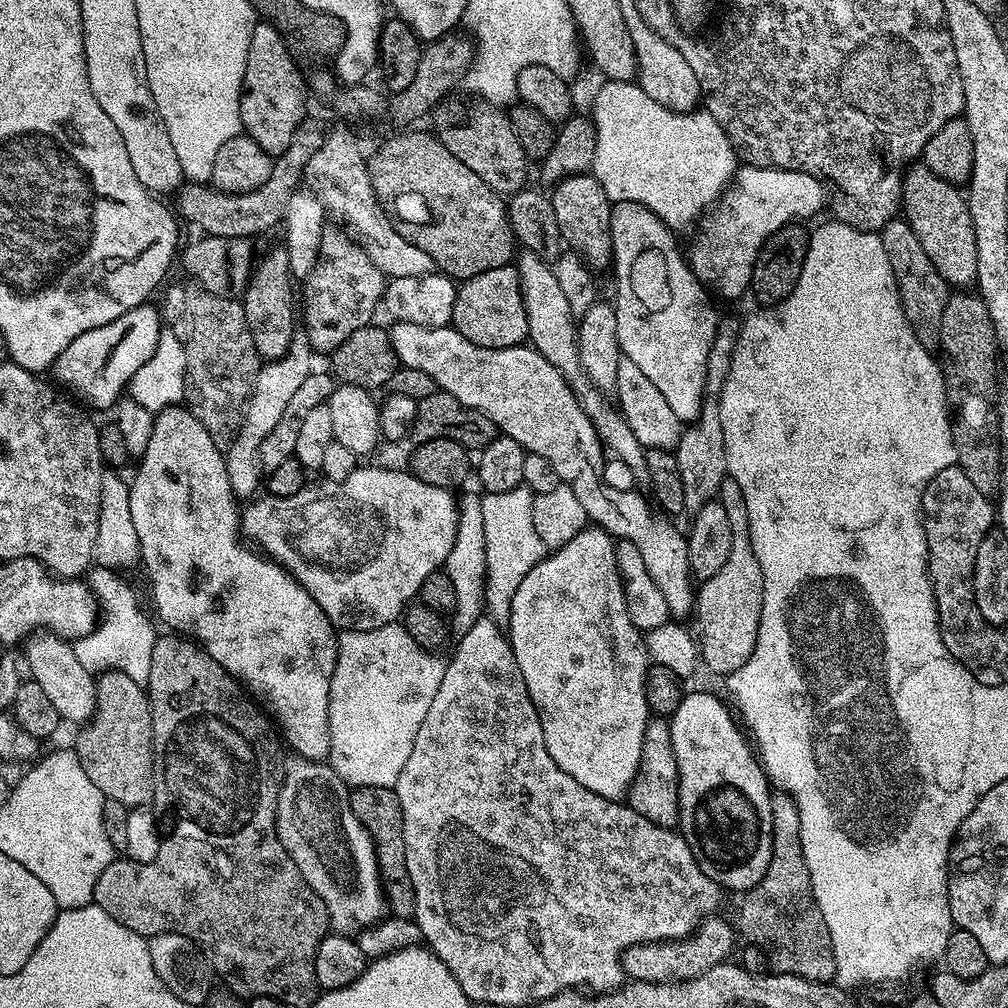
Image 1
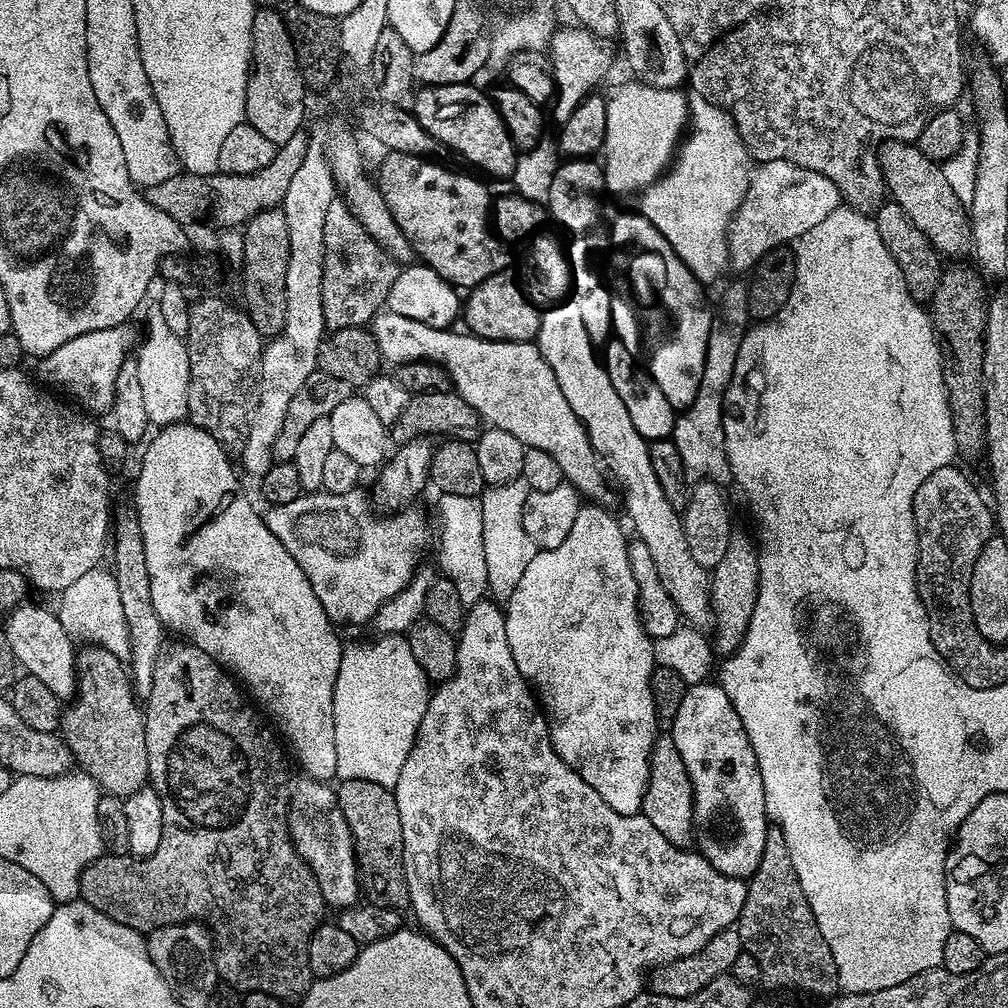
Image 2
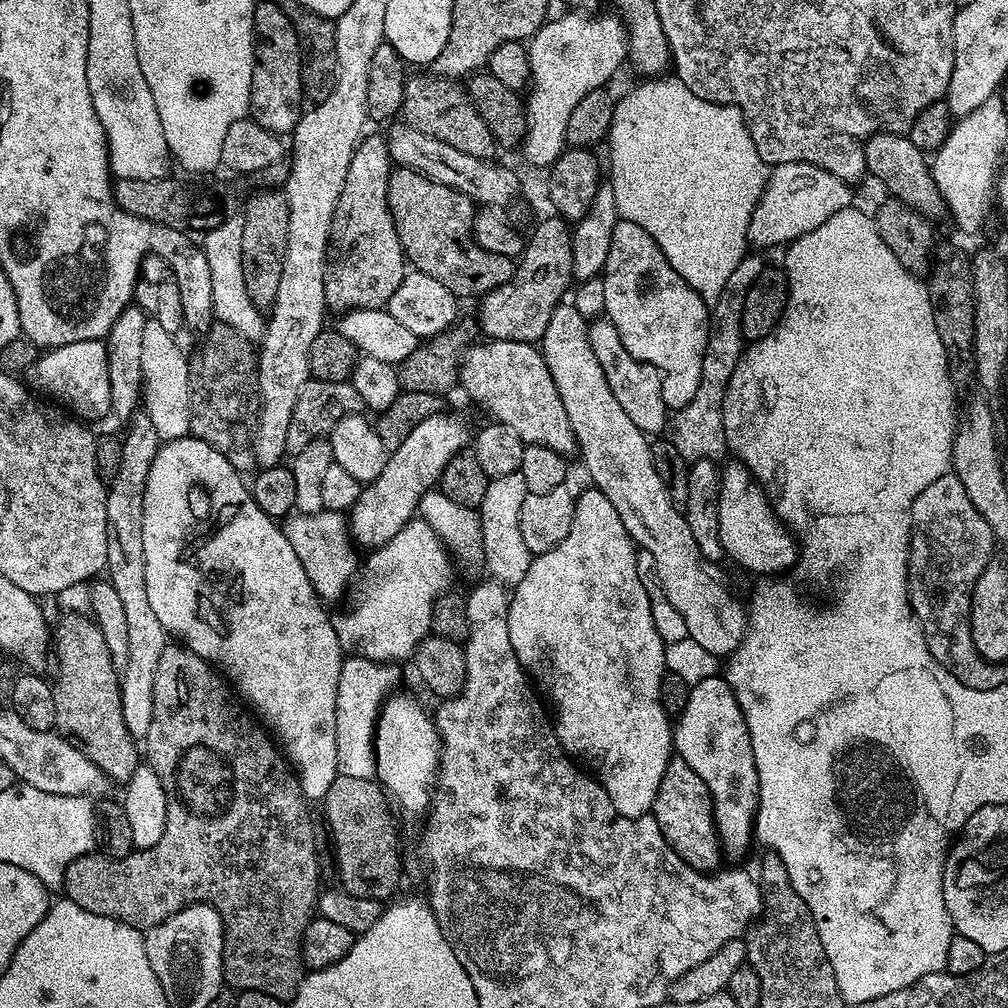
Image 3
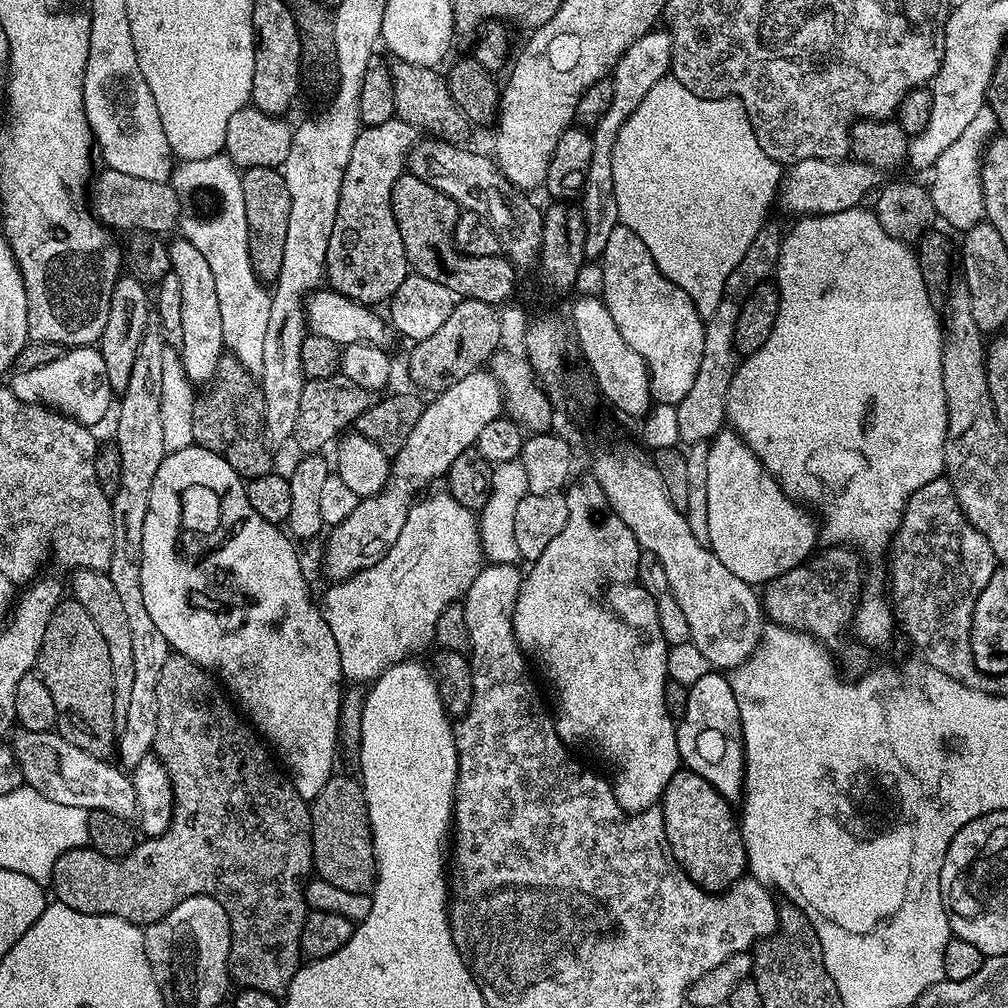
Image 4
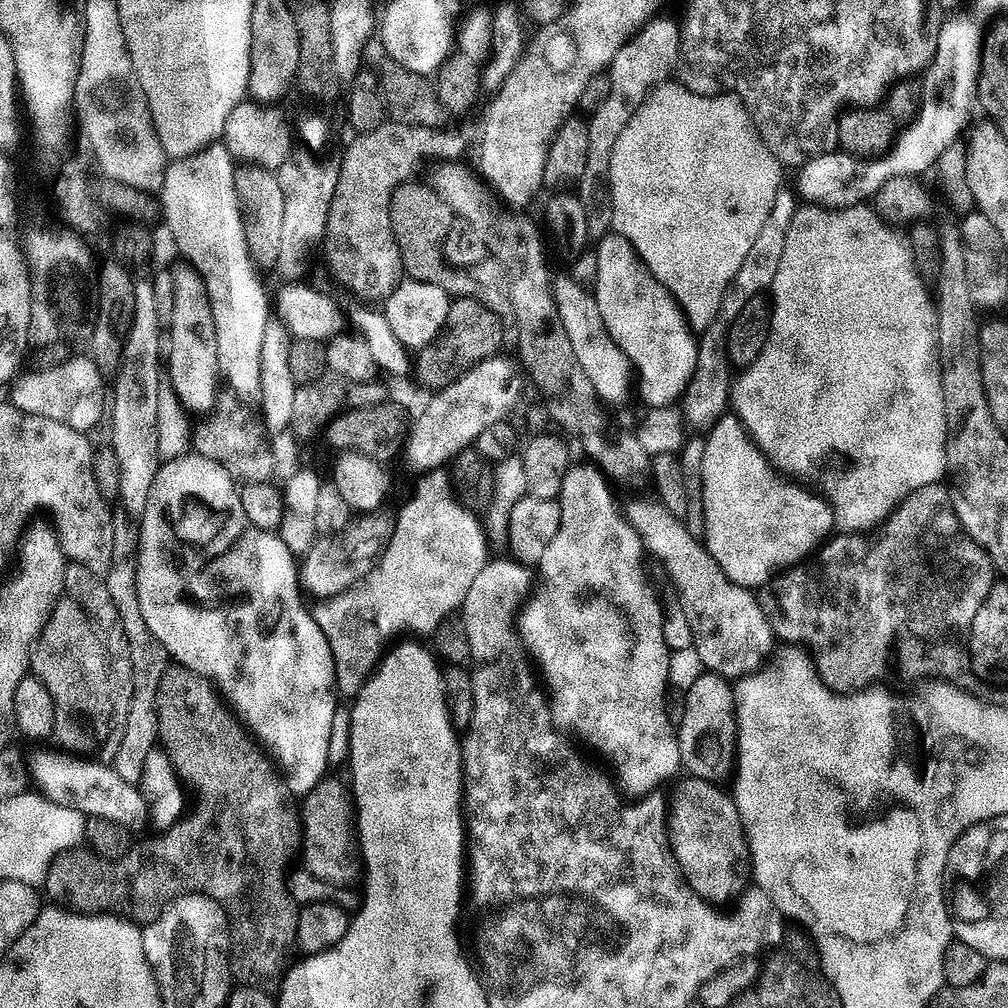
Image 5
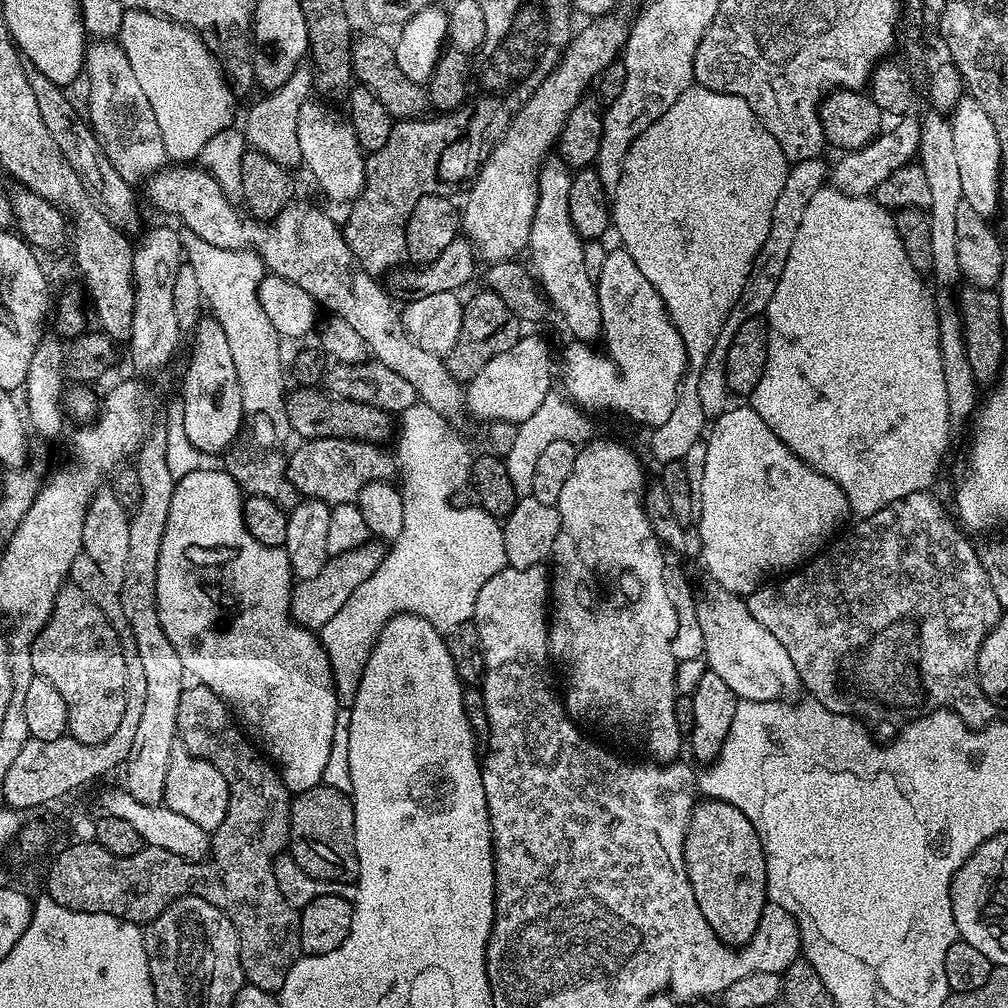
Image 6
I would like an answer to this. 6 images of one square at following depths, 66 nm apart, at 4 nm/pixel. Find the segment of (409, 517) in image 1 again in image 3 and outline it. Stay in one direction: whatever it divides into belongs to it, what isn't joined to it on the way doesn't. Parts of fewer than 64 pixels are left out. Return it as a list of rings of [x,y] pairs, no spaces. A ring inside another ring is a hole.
[[[331,510],[300,512],[289,515],[282,527],[290,546],[294,546],[294,554],[298,554],[306,570],[306,578],[310,578],[316,595],[325,602],[338,599],[347,590],[348,583],[356,572],[357,549],[345,513]]]

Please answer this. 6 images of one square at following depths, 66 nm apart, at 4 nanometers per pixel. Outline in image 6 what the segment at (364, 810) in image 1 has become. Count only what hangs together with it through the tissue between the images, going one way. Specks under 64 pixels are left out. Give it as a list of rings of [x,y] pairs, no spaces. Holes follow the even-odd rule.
[[[323,782],[292,796],[290,830],[287,851],[294,862],[319,880],[334,880],[337,884],[355,881],[358,857],[354,846],[354,810],[351,799]]]

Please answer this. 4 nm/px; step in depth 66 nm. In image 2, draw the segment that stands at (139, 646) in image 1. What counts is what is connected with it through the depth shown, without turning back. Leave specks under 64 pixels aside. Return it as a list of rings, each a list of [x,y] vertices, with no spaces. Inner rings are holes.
[[[97,566],[81,576],[73,575],[72,581],[59,593],[58,615],[69,636],[77,641],[88,640],[89,645],[110,650],[118,659],[127,661],[132,655],[126,614],[122,614],[122,598],[118,598],[118,582],[107,567]]]

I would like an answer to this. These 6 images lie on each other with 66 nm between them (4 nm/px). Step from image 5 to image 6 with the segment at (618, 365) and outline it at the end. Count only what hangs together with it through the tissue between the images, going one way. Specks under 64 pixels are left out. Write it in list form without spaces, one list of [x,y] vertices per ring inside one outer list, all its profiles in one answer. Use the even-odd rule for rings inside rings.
[[[552,159],[540,169],[538,200],[530,226],[526,256],[532,259],[531,271],[549,305],[564,319],[571,339],[576,342],[596,342],[602,336],[602,312],[598,306],[596,285],[590,274],[586,274],[586,261],[582,259],[585,241],[580,239],[570,222],[568,207],[572,176],[559,159]]]

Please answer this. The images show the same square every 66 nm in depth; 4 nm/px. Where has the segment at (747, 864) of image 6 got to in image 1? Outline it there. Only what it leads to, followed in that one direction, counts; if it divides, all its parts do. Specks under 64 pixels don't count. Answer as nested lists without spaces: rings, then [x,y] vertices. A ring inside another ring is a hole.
[[[649,719],[646,734],[642,742],[640,769],[634,782],[628,787],[626,803],[642,818],[654,822],[663,828],[675,829],[680,822],[680,775],[678,762],[674,758],[672,725],[667,719]]]

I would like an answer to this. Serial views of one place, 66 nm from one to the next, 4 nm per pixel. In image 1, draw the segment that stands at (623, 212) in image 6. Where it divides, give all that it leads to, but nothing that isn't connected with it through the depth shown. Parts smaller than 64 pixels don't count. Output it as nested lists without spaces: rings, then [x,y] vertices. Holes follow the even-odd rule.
[[[626,80],[604,82],[592,100],[590,117],[597,134],[591,175],[598,178],[609,200],[638,202],[658,214],[667,228],[679,230],[690,227],[692,223],[695,225],[724,195],[724,189],[731,185],[736,174],[736,148],[730,142],[726,130],[718,126],[707,110],[675,112],[662,106],[662,102],[650,98],[650,94],[646,94],[639,83]]]

